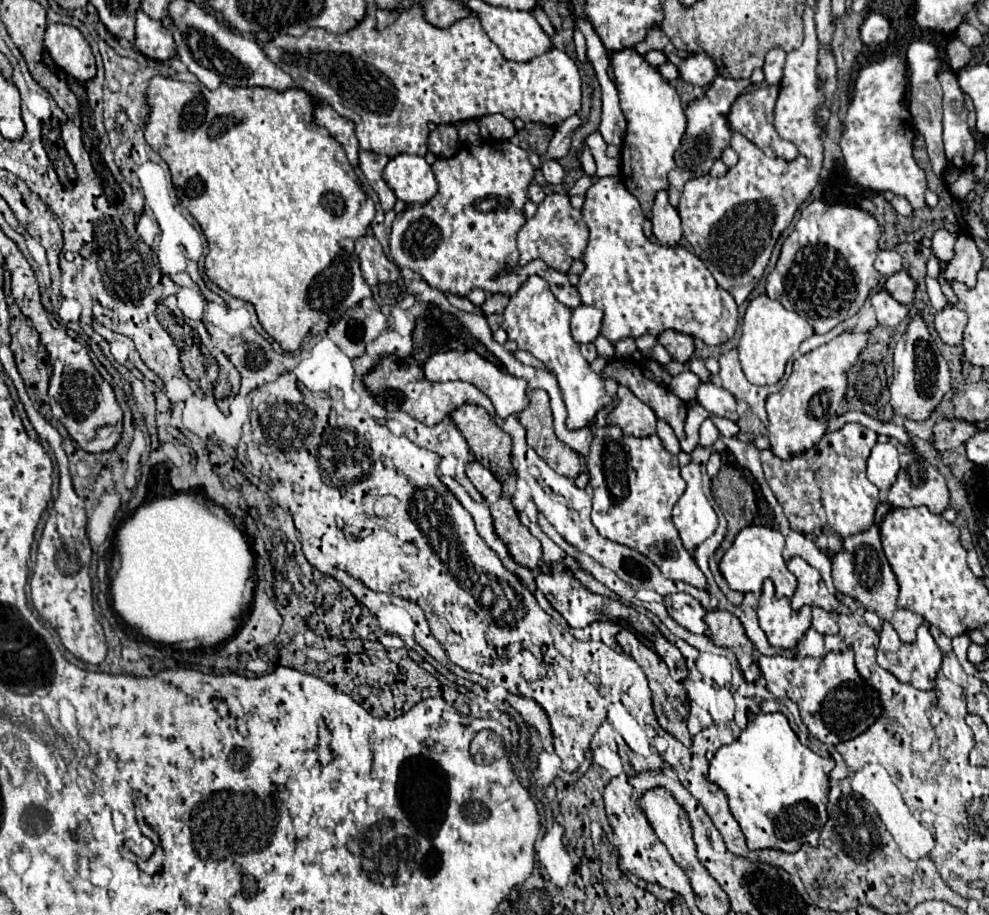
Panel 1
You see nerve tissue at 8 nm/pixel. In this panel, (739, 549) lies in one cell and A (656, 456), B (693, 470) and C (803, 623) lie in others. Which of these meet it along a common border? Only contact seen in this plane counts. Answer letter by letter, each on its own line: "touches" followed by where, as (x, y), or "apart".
A: apart
B: apart
C: touches (774, 589)

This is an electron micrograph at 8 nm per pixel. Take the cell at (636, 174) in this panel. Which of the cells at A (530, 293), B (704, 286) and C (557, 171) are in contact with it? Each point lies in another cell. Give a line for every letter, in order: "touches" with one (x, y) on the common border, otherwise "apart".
A: apart
B: touches (633, 196)
C: apart

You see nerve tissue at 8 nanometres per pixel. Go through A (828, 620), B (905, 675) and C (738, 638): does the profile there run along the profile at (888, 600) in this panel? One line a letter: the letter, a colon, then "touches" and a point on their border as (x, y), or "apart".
A: apart
B: touches (899, 635)
C: apart

